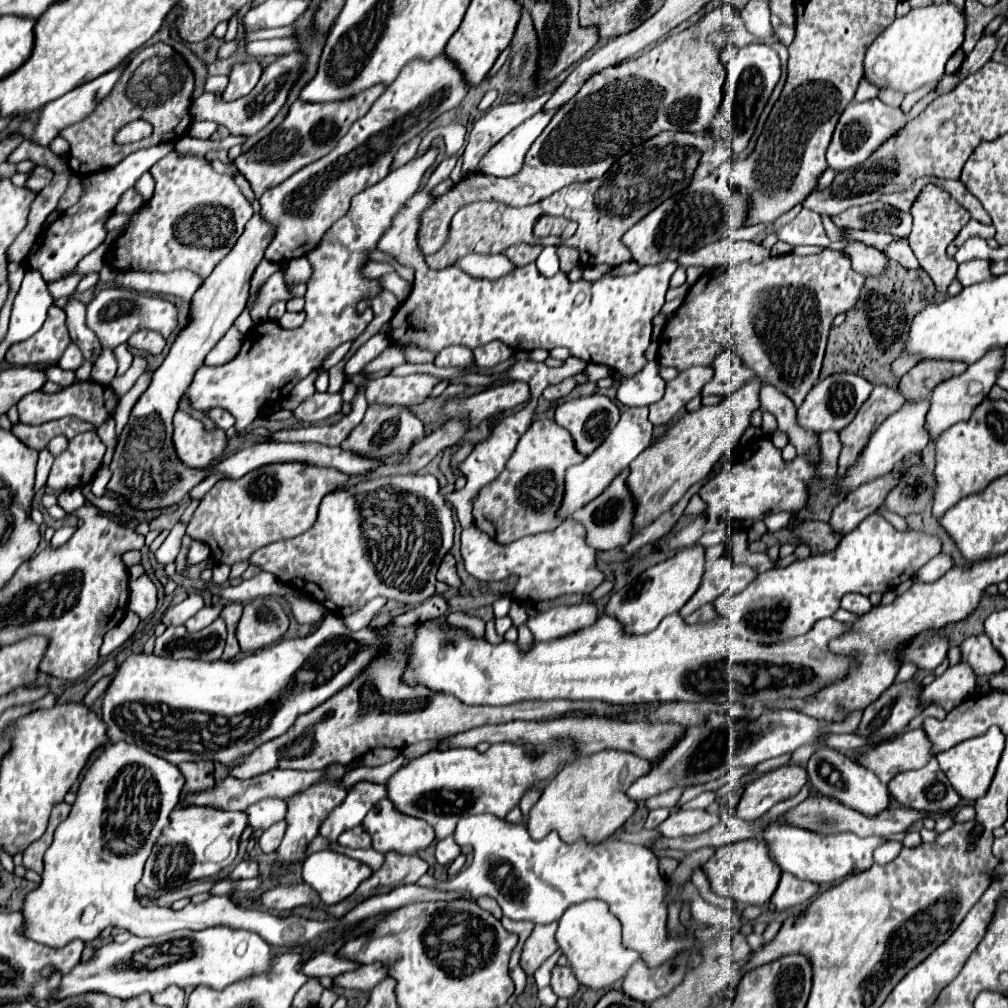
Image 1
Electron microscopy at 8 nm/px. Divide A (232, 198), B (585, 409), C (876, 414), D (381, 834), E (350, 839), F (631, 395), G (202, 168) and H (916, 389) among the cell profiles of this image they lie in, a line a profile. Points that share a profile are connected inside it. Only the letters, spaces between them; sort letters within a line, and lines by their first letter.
A G
B
C
D
E
F
H

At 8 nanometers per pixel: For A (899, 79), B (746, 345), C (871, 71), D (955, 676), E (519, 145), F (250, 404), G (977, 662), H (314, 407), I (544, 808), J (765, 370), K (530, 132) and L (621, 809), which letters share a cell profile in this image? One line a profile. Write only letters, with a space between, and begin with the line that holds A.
A C
B J
D
E K
F
G
H
I L

